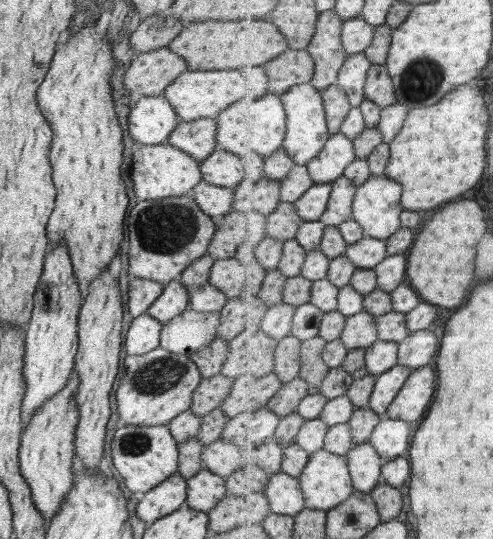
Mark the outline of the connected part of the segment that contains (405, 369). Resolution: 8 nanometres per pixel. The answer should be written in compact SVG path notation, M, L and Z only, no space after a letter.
M404 364L394 367L378 376L376 391L371 401L370 407L378 413L387 416L390 406L396 398L402 394L404 387L409 383L412 374L417 370Z

